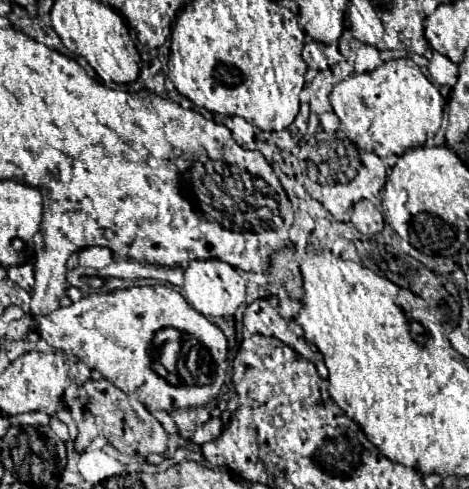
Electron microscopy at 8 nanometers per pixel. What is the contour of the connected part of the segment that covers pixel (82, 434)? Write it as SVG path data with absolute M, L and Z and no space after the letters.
M84 413L82 419L76 423L78 425L78 437L76 437L76 449L84 451L98 435L98 429L94 425L94 415L92 413Z

